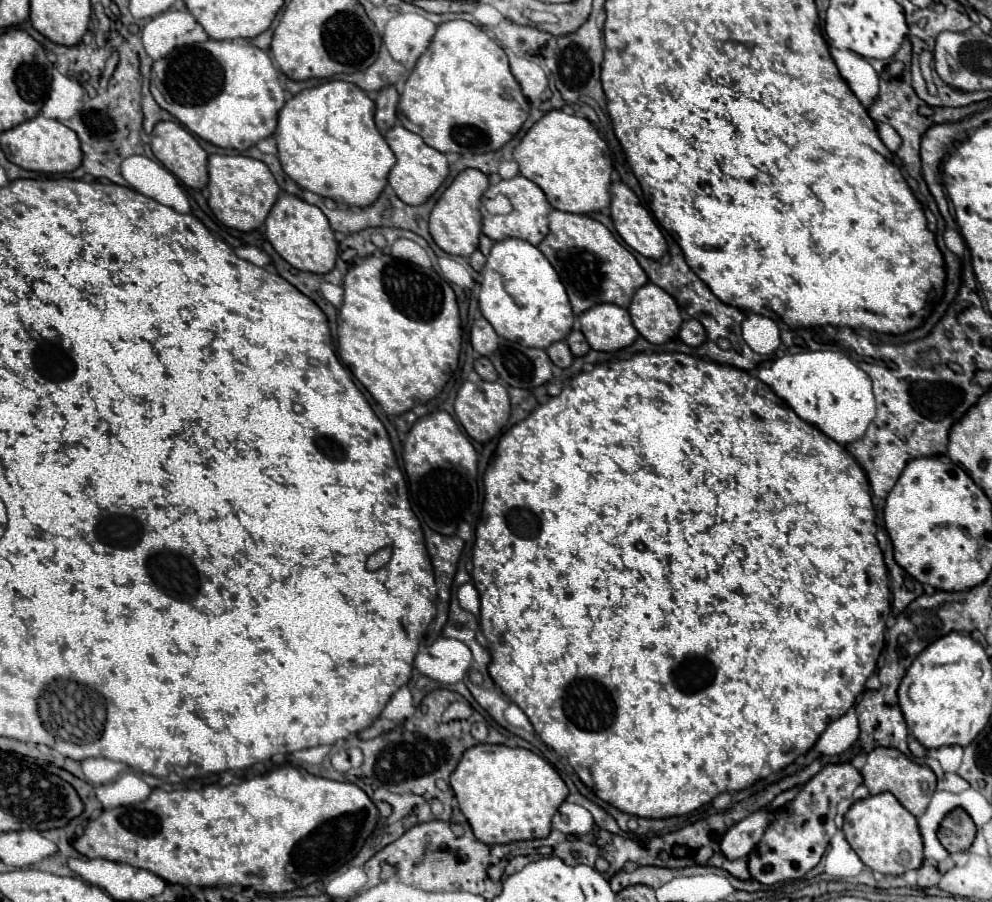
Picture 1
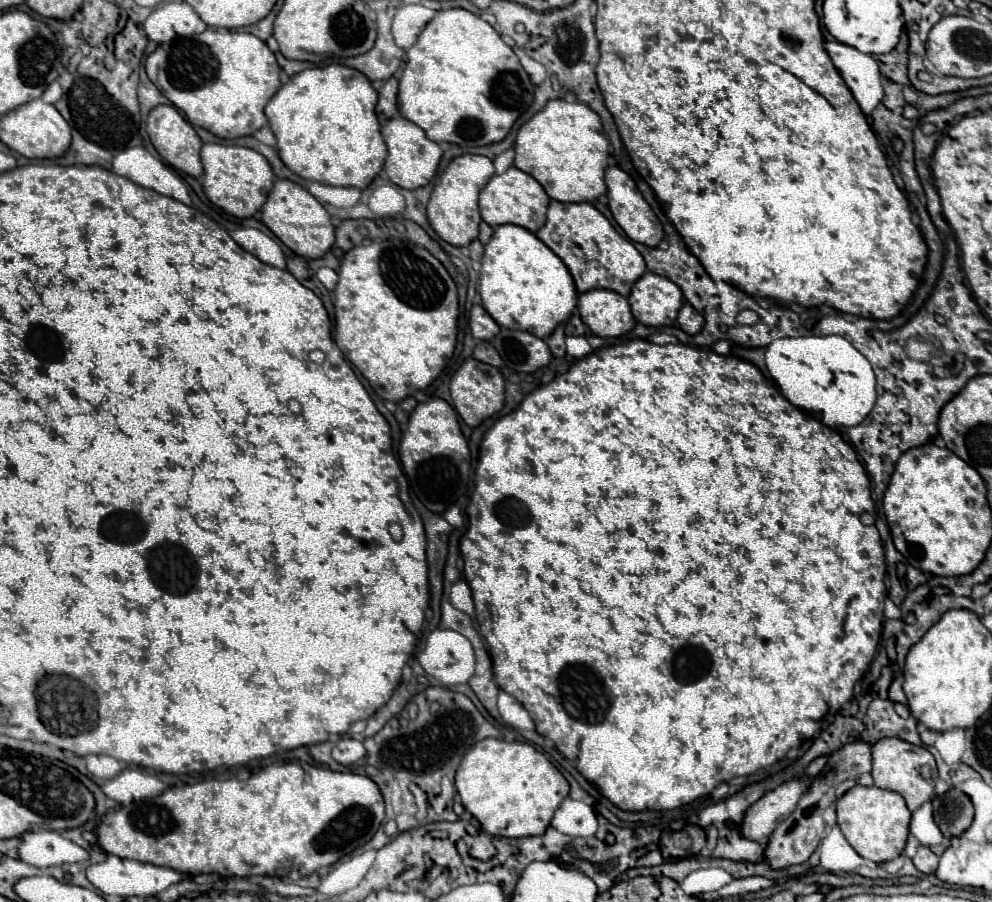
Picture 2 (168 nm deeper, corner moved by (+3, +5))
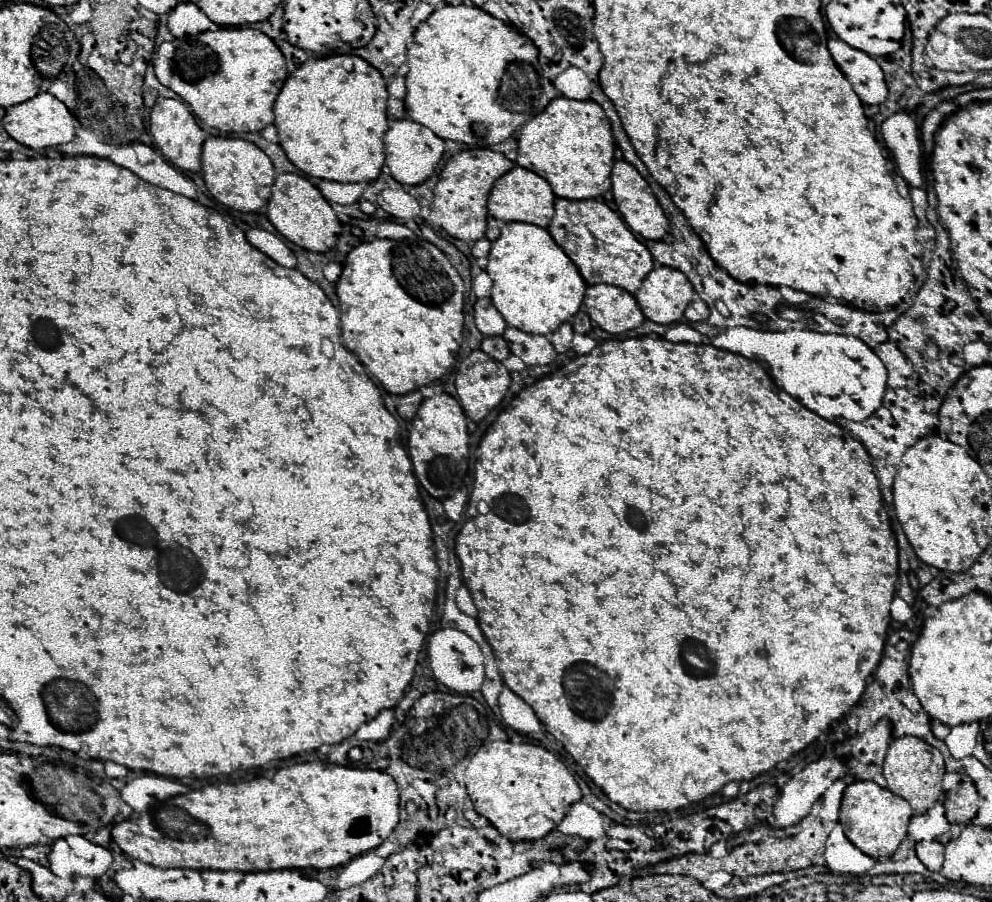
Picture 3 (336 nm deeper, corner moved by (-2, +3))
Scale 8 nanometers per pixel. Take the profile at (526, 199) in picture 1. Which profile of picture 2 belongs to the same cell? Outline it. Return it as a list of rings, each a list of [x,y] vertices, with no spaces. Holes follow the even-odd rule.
[[[510,167],[502,175],[494,175],[480,191],[480,215],[492,229],[498,225],[510,223],[510,225],[524,227],[530,233],[536,233],[546,223],[548,203],[550,203],[550,197],[542,189],[542,185],[534,177],[530,177],[528,173],[516,167]]]

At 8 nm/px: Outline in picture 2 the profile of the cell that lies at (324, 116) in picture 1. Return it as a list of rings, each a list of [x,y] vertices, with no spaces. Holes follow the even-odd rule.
[[[344,65],[314,67],[294,75],[266,105],[282,163],[298,177],[334,187],[366,189],[386,157],[386,143],[374,113],[378,95],[370,81]]]

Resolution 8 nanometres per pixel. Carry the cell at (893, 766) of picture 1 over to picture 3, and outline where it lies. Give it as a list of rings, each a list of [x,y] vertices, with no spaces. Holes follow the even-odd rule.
[[[899,737],[889,747],[889,753],[887,753],[887,759],[883,765],[883,777],[885,777],[887,789],[893,795],[897,795],[899,799],[905,799],[915,813],[925,813],[941,797],[945,761],[939,755],[939,751],[935,751],[925,741],[915,739],[915,737]]]

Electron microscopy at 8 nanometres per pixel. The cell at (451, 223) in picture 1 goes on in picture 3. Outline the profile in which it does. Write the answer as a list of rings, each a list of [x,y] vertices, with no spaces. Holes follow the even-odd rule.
[[[469,149],[455,155],[443,169],[441,179],[435,187],[435,199],[431,203],[429,223],[447,231],[447,235],[461,239],[465,243],[475,243],[485,237],[487,229],[487,197],[497,179],[511,169],[505,155],[493,149]]]

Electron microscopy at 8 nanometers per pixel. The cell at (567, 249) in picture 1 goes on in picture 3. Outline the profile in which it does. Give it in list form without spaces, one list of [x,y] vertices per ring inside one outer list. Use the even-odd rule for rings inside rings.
[[[557,199],[555,217],[549,227],[549,233],[553,241],[563,249],[563,253],[577,265],[587,285],[607,283],[621,287],[623,291],[629,291],[629,295],[635,295],[645,275],[653,267],[647,247],[641,241],[637,241],[637,237],[631,233],[625,221],[607,205],[595,199],[589,201]]]

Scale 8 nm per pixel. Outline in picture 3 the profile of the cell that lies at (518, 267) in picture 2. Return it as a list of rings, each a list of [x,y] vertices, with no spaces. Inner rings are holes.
[[[505,223],[501,227],[499,237],[493,241],[493,247],[487,255],[487,267],[485,267],[489,279],[491,279],[491,299],[497,311],[501,311],[501,317],[511,327],[521,327],[521,331],[529,331],[535,335],[547,335],[555,331],[561,323],[565,323],[569,317],[573,317],[579,307],[583,293],[587,289],[585,279],[577,271],[577,267],[569,261],[569,257],[555,245],[551,235],[535,225],[529,223]]]

